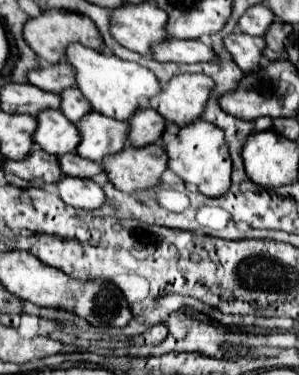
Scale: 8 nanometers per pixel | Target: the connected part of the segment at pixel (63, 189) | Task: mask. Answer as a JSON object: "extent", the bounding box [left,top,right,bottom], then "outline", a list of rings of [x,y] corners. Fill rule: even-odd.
{"extent":[57,177,105,211],"outline":[[[63,177],[57,183],[57,193],[61,199],[77,209],[95,211],[103,207],[105,193],[101,185],[97,185],[93,179],[75,179],[75,177]]]}

